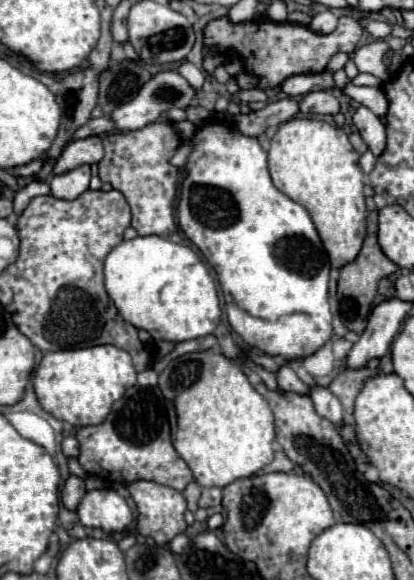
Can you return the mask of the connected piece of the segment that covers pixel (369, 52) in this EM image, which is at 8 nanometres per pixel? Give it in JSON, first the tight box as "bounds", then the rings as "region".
{"bounds":[353,41,389,73],"region":[[[375,41],[371,45],[363,45],[361,49],[355,51],[353,61],[359,69],[359,73],[389,73],[383,55],[389,51],[389,45],[385,41]]]}

